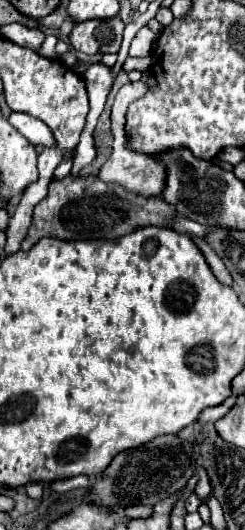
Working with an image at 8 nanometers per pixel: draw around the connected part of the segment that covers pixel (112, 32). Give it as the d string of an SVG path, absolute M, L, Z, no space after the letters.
M92 19L76 23L70 33L70 45L74 51L96 55L96 53L118 53L122 43L124 23L116 19Z

